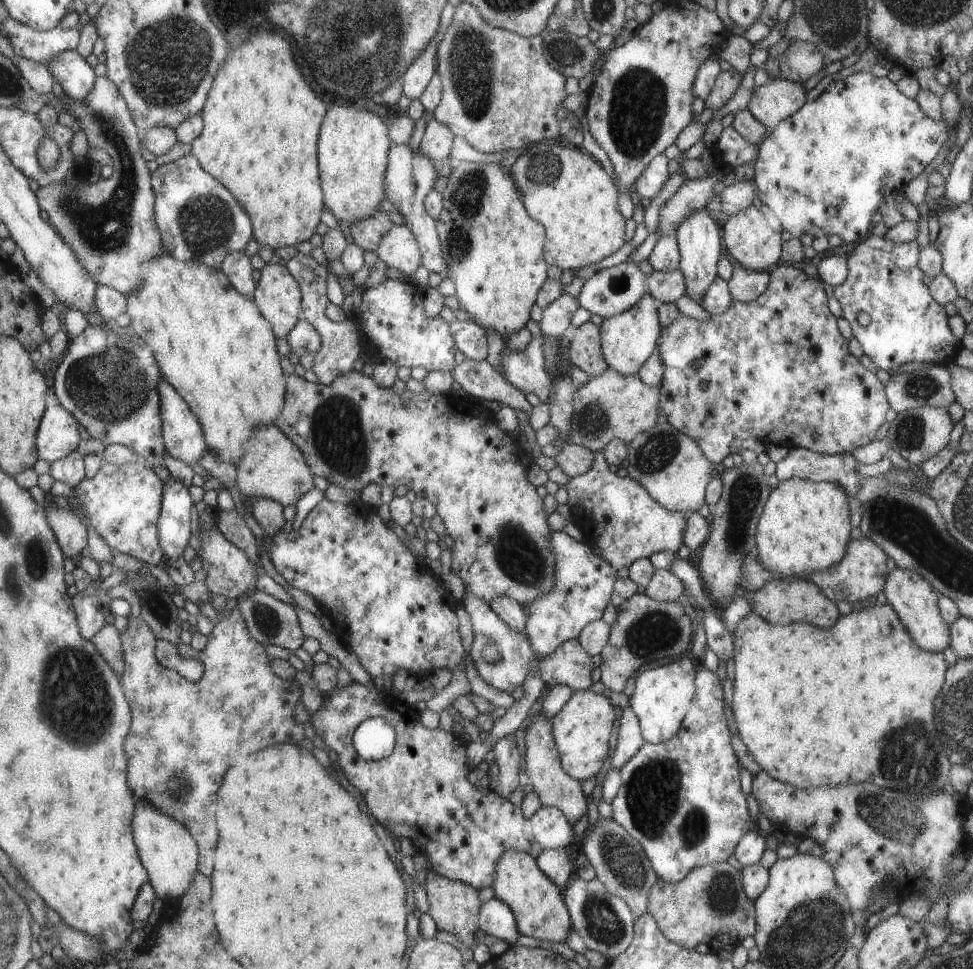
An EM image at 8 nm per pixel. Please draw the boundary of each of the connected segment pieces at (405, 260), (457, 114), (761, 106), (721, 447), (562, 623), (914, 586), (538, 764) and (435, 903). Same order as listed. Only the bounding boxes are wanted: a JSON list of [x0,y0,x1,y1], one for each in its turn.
[[374,225,421,275],[431,1,568,152],[746,78,811,130],[657,263,891,467],[522,531,617,659],[883,568,949,653],[523,711,587,827],[424,869,485,950]]

